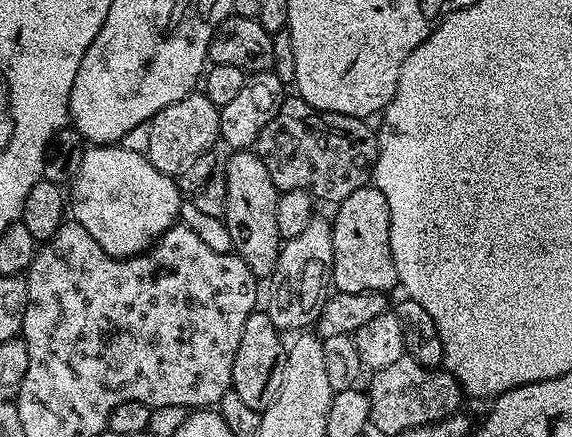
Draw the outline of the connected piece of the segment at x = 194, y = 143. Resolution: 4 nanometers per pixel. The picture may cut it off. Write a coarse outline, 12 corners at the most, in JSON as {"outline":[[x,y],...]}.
{"outline":[[204,91],[149,121],[145,155],[176,174],[218,143],[221,109]]}

